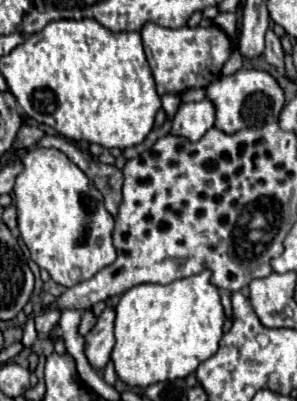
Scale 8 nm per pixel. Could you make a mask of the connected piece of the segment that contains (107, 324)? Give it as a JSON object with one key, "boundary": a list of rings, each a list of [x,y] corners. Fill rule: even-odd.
{"boundary":[[[104,308],[104,312],[100,314],[96,326],[86,334],[86,358],[90,362],[90,366],[102,374],[108,360],[110,360],[110,352],[114,346],[114,310],[112,308]]]}

